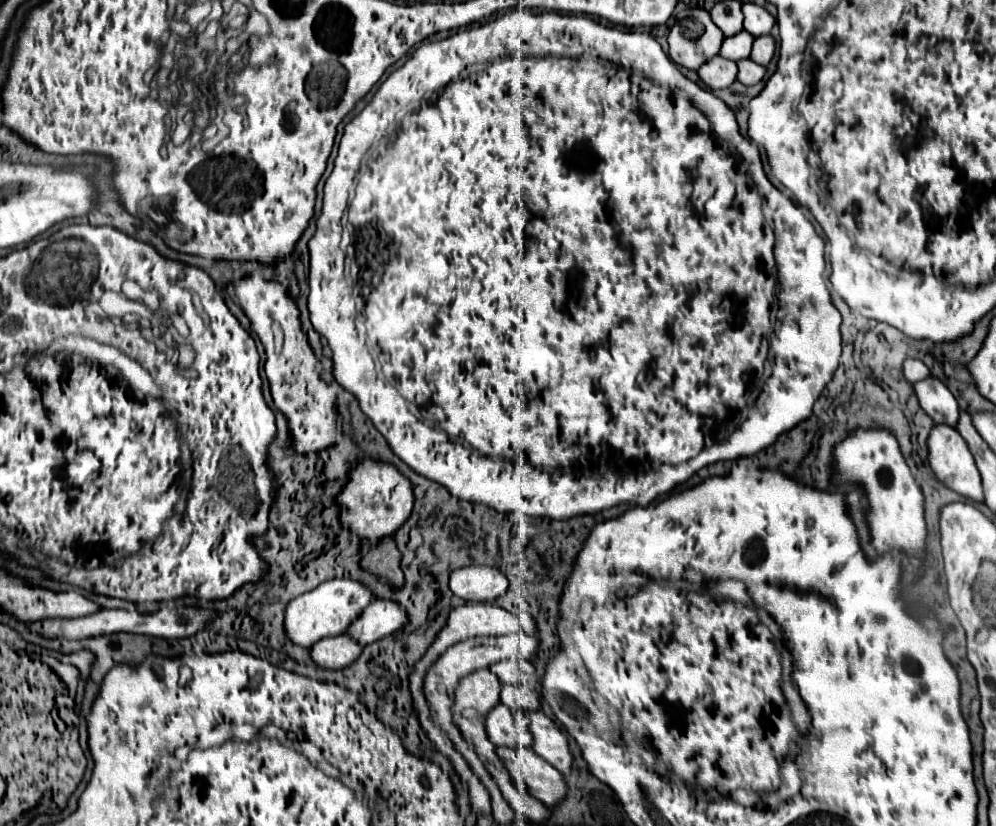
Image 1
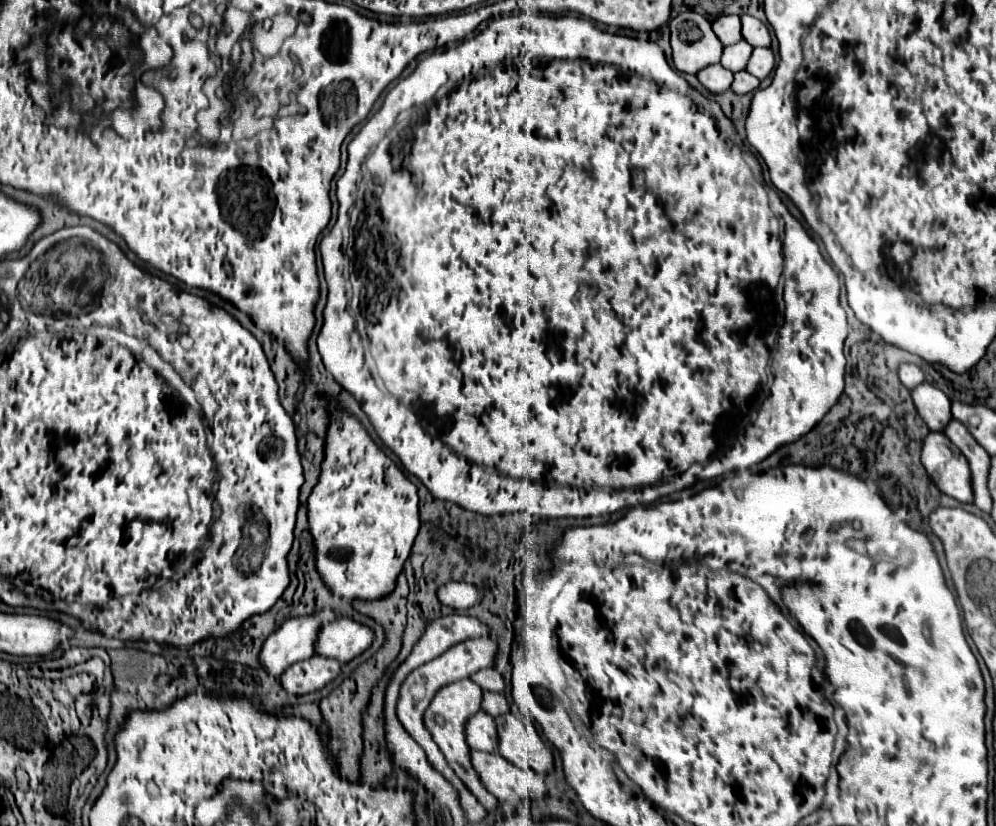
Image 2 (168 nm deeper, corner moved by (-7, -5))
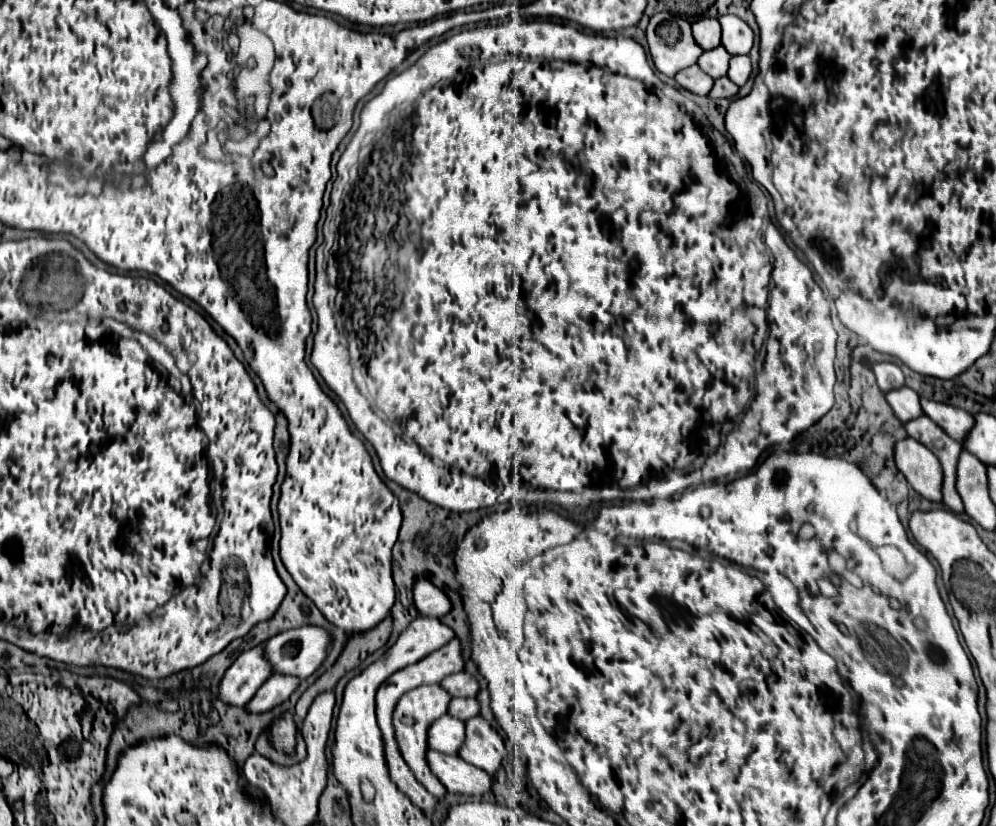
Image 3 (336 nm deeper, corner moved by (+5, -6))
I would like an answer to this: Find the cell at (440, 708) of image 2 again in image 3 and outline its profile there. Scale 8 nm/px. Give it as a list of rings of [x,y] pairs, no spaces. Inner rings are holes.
[[[434,684],[434,686],[420,686],[420,688],[414,688],[410,692],[406,692],[396,710],[394,710],[394,730],[396,730],[396,736],[398,736],[398,746],[402,746],[402,756],[406,756],[406,762],[408,766],[412,768],[412,772],[416,774],[416,778],[426,786],[428,792],[432,792],[434,796],[438,798],[444,798],[448,794],[446,786],[432,774],[428,762],[426,762],[426,752],[428,752],[428,730],[430,726],[448,712],[448,706],[450,706],[450,700],[452,696],[440,686],[440,684]]]

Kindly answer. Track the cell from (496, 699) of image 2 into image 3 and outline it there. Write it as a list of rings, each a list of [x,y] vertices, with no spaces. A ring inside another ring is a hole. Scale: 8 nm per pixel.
[[[454,698],[450,702],[450,714],[466,722],[480,714],[480,702],[476,698]]]

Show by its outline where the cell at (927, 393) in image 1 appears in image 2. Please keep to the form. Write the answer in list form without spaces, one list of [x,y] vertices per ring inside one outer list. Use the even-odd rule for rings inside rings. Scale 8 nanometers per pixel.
[[[920,383],[910,391],[918,415],[924,419],[930,431],[944,431],[946,423],[952,419],[950,399],[930,383]]]

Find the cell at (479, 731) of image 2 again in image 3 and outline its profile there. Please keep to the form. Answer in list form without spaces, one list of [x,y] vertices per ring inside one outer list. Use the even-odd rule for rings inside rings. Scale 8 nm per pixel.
[[[442,716],[430,728],[430,748],[444,754],[458,754],[466,742],[466,724],[454,716]]]

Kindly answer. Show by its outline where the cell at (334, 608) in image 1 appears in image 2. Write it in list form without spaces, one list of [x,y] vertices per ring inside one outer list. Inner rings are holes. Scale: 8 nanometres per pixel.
[[[324,609],[308,617],[288,619],[264,641],[258,657],[262,669],[270,677],[280,677],[290,665],[310,659],[314,655],[316,633],[332,617],[336,617],[336,613]]]

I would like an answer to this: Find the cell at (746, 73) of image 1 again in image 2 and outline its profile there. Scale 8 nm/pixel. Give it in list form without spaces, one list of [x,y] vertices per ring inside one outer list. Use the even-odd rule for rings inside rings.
[[[738,71],[738,73],[734,75],[734,81],[732,81],[732,87],[730,87],[730,89],[732,89],[734,93],[738,93],[738,95],[744,95],[744,93],[756,91],[758,85],[760,85],[760,81],[758,81],[754,75],[750,75],[750,73],[746,73],[746,71]]]

